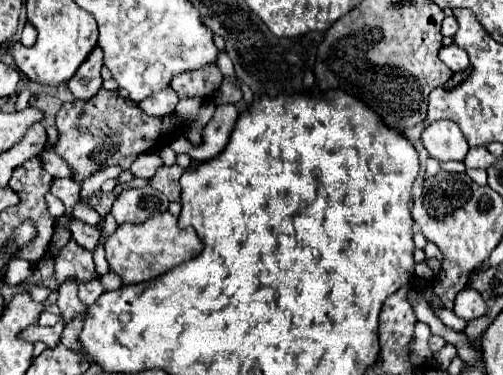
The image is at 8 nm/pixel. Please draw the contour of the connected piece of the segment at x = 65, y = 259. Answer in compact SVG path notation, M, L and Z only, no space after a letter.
M74 238L68 240L68 244L60 250L60 256L56 258L56 282L64 284L68 280L74 280L76 284L94 280L96 266L92 260L92 252L82 248Z

